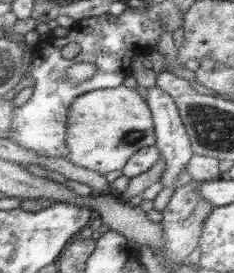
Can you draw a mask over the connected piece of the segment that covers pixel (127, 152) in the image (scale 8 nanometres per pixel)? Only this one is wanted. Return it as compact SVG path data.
M124 87L89 90L68 105L65 114L68 154L64 160L74 166L106 175L121 170L139 149L156 142L150 109L136 89Z

